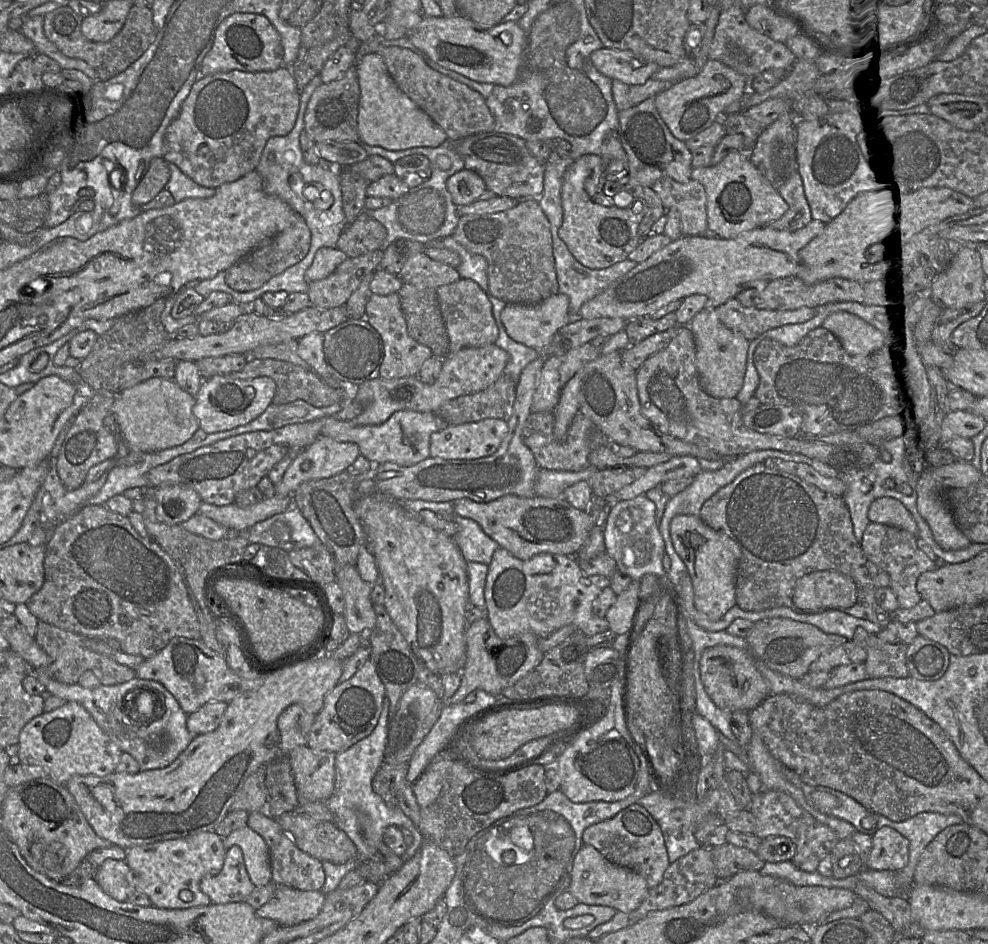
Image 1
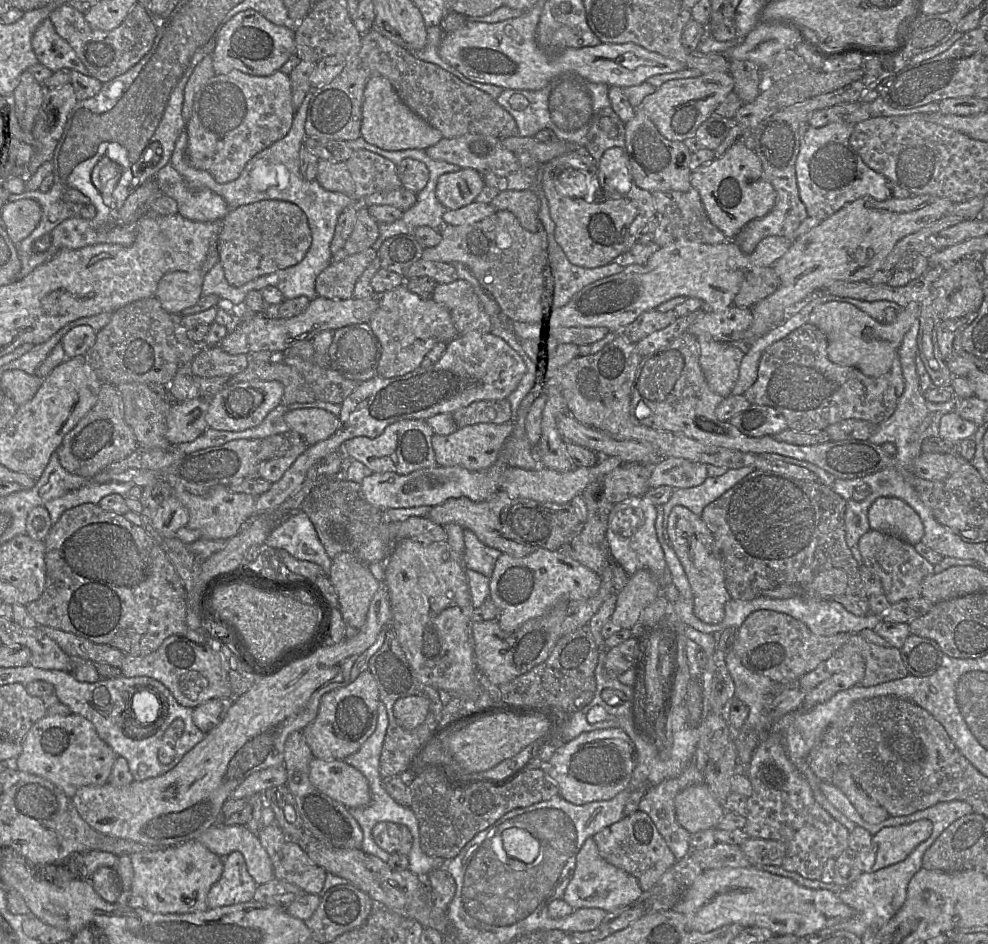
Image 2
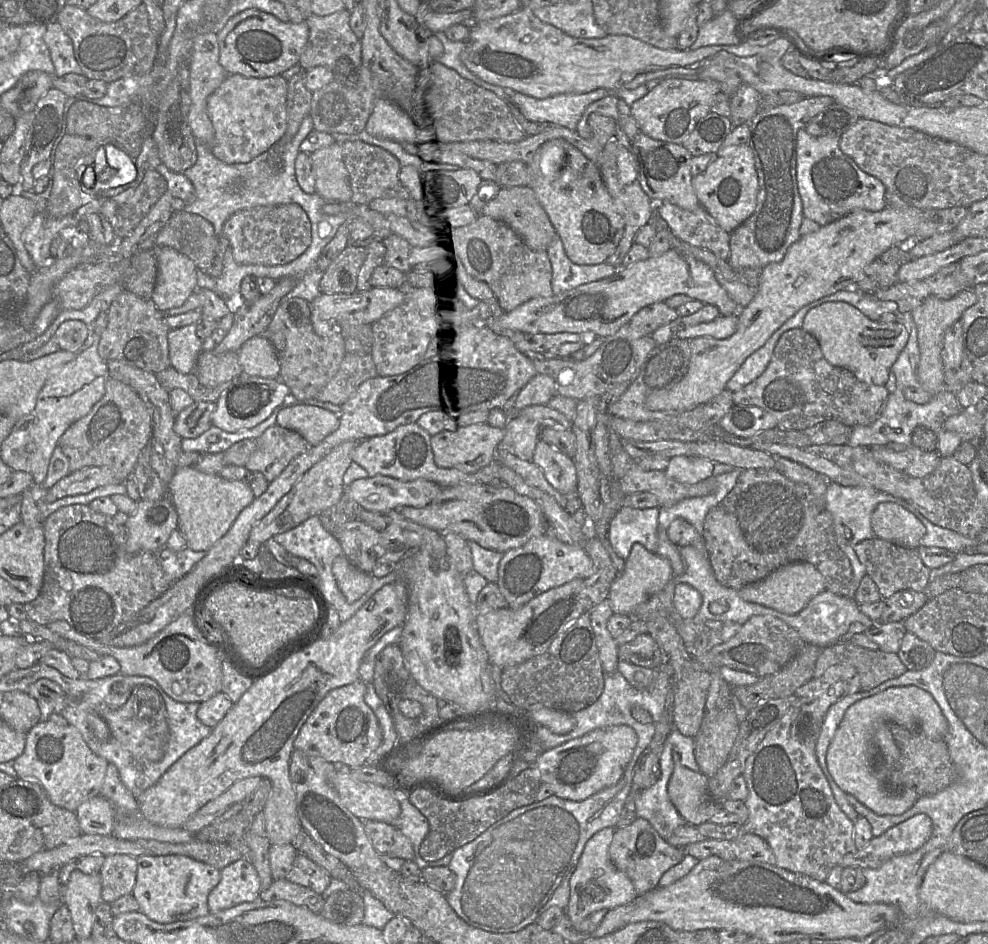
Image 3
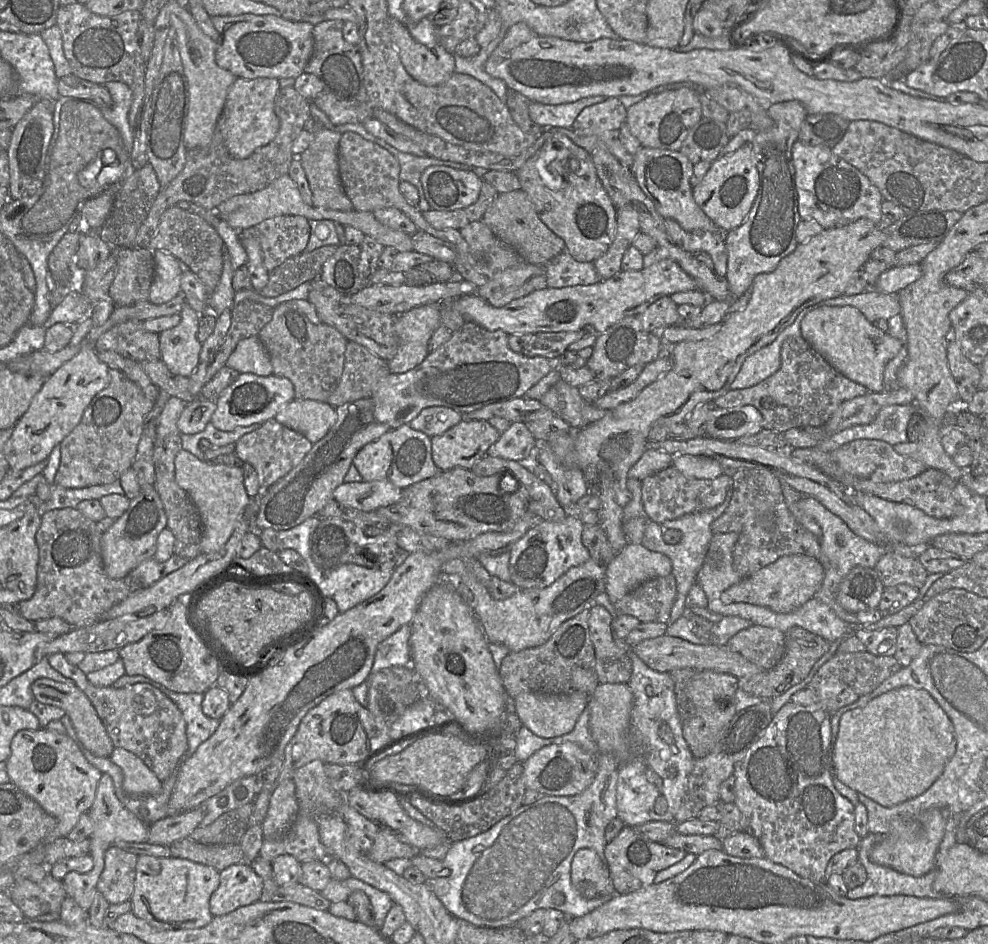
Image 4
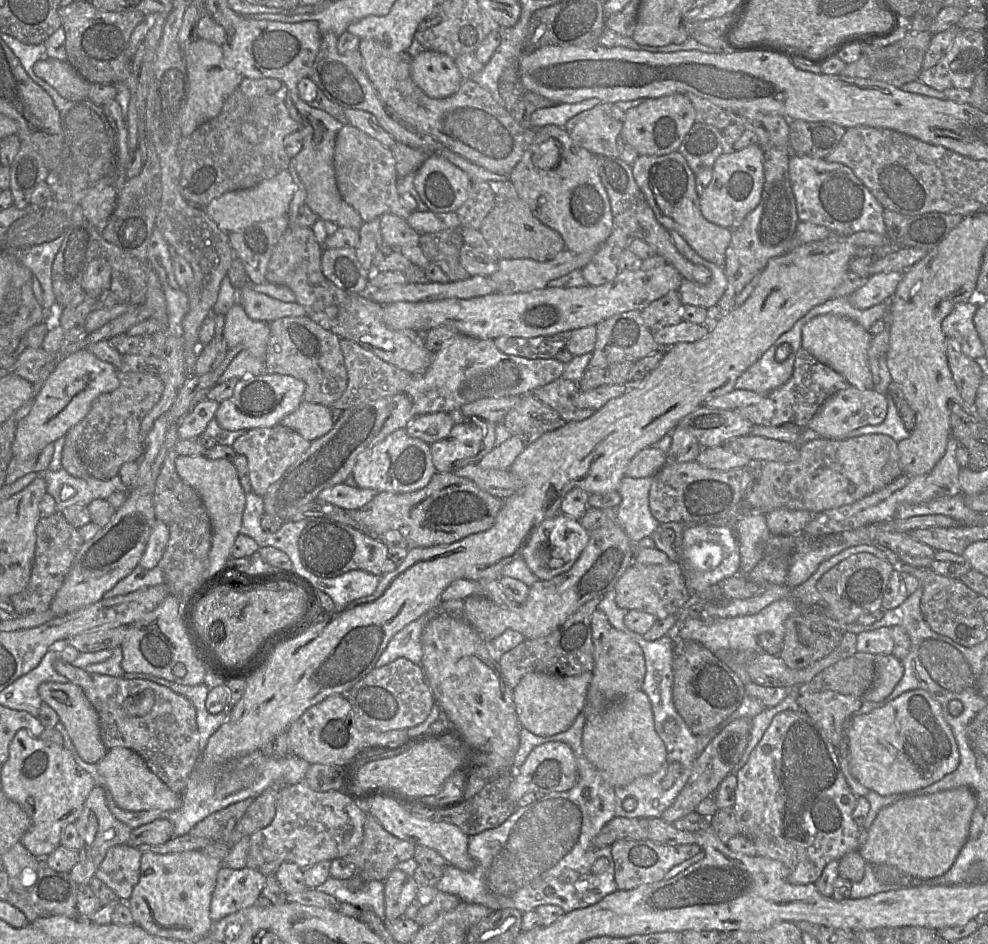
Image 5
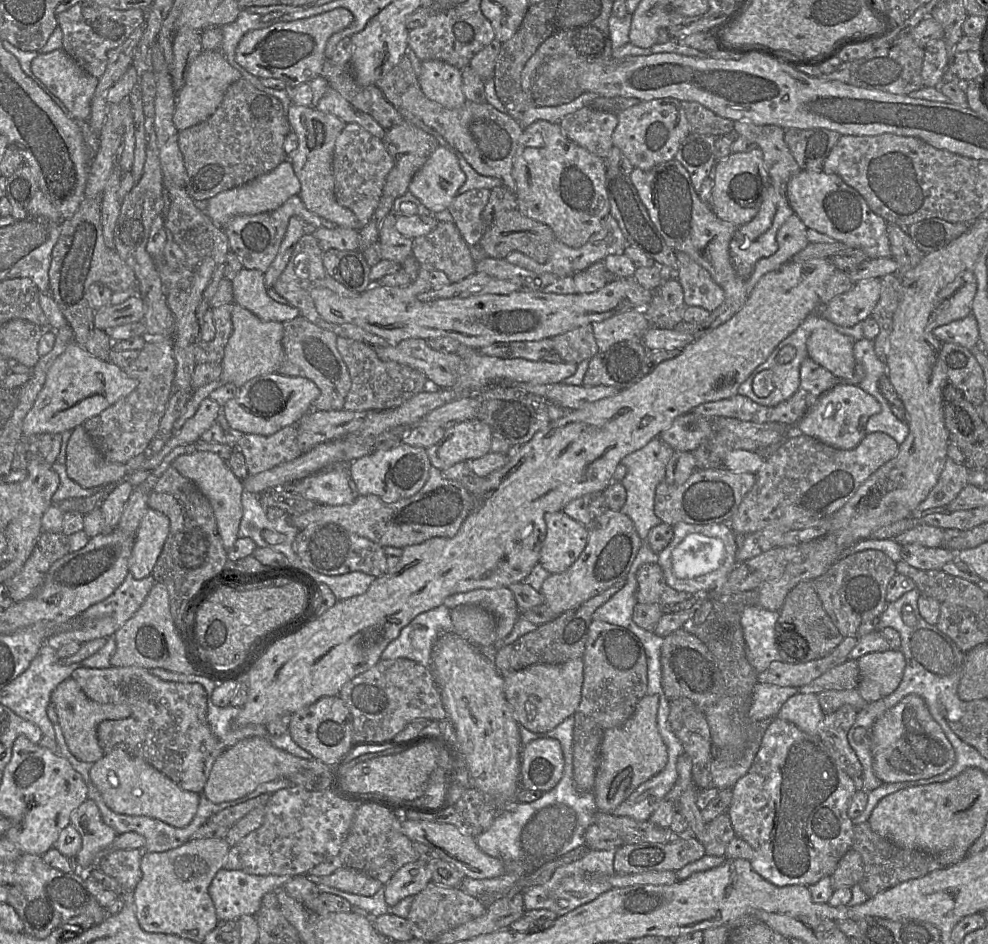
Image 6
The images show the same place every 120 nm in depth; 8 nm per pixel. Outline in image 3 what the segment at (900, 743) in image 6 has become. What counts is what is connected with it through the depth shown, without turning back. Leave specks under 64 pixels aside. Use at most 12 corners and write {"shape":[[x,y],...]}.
{"shape":[[891,687],[850,706],[827,751],[836,784],[878,815],[919,798],[889,723],[945,739],[933,696]]}

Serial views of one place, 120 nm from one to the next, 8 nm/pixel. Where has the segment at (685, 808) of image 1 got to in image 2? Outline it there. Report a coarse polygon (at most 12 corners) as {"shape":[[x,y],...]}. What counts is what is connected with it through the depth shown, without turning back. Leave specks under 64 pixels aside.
{"shape":[[691,763],[679,776],[650,786],[639,810],[651,818],[677,861],[691,833],[677,822],[674,799],[703,783]]}

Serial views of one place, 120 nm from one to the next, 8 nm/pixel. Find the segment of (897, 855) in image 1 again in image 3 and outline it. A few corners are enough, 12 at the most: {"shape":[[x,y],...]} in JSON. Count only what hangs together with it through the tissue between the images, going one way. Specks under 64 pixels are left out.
{"shape":[[916,814],[846,854],[838,865],[879,868],[919,849],[932,820]]}

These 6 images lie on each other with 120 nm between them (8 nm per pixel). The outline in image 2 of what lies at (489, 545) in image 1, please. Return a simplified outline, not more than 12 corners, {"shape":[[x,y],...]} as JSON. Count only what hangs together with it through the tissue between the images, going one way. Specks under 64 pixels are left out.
{"shape":[[464,529],[464,567],[490,578],[502,552]]}

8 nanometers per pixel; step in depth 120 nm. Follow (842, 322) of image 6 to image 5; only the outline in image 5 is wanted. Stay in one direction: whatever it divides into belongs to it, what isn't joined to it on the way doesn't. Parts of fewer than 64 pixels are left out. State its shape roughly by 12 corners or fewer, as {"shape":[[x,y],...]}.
{"shape":[[903,272],[870,275],[848,296],[861,310],[887,302]]}

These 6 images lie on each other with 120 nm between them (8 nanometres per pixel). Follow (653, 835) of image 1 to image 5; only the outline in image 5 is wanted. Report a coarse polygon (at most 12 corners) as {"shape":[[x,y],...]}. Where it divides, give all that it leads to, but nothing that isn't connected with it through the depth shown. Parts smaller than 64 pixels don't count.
{"shape":[[617,839],[610,847],[617,890],[662,881],[701,851]]}

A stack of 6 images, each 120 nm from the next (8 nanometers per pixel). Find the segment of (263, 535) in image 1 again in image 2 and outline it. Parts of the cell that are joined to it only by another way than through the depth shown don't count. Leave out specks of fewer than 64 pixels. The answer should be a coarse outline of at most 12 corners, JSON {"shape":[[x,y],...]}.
{"shape":[[306,513],[284,518],[265,545],[318,564],[332,560]]}

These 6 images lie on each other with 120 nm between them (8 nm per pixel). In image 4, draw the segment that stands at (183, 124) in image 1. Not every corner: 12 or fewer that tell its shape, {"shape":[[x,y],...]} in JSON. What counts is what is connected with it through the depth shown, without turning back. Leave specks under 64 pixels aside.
{"shape":[[236,78],[219,119],[233,157],[276,137],[276,78]]}

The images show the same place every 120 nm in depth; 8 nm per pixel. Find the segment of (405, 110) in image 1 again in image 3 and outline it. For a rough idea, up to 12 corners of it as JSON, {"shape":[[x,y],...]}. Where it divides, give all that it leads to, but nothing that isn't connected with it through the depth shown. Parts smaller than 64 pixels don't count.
{"shape":[[376,101],[365,131],[423,144],[433,134],[390,101]]}

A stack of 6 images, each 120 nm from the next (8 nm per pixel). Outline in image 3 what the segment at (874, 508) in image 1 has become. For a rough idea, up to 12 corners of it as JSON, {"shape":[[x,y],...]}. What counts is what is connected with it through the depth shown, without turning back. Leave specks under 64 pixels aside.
{"shape":[[894,502],[871,516],[876,537],[917,549],[923,523]]}

